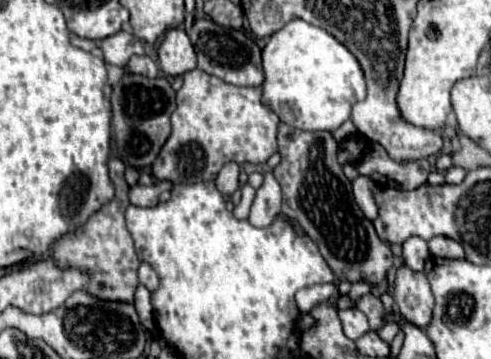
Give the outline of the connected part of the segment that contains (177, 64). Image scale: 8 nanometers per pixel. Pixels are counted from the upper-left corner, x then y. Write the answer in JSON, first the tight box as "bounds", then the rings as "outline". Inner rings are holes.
{"bounds":[158,29,196,75],"outline":[[[184,29],[166,31],[158,47],[158,63],[166,75],[182,75],[196,69],[196,53]]]}

